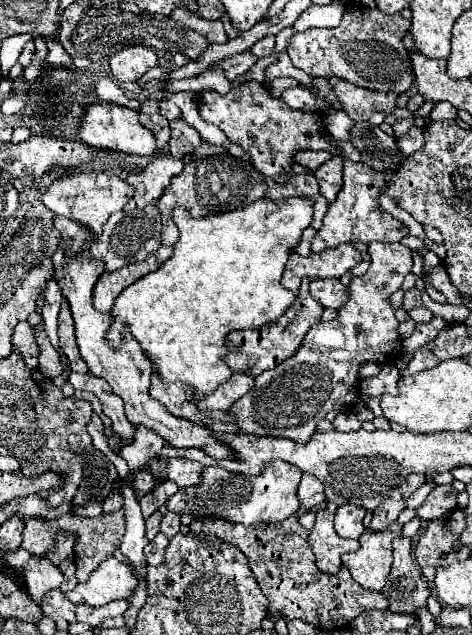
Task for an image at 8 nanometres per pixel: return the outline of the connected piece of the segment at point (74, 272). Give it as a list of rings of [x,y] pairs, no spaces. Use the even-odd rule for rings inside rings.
[[[54,218],[54,226],[56,230],[62,234],[62,244],[58,246],[58,250],[52,256],[54,262],[54,272],[56,272],[56,280],[62,288],[62,294],[66,296],[66,300],[70,302],[70,310],[74,316],[74,324],[76,324],[76,340],[78,340],[78,348],[80,354],[84,358],[84,362],[88,364],[88,370],[98,376],[104,378],[106,382],[110,382],[114,394],[118,394],[124,400],[124,410],[126,410],[126,418],[136,424],[136,426],[146,426],[152,432],[160,434],[172,448],[200,448],[206,454],[210,454],[210,458],[218,458],[218,460],[234,460],[234,450],[230,446],[226,446],[222,440],[218,440],[214,436],[212,430],[192,424],[184,418],[176,418],[172,416],[158,400],[154,400],[148,394],[150,388],[150,376],[152,376],[152,366],[150,360],[146,358],[146,354],[142,352],[142,348],[138,346],[138,342],[134,342],[132,338],[126,338],[126,342],[122,342],[122,346],[118,350],[110,350],[106,346],[104,334],[110,326],[110,314],[102,314],[96,312],[92,306],[92,288],[98,280],[98,276],[102,274],[102,266],[100,262],[94,262],[88,254],[88,250],[84,250],[82,254],[78,254],[78,258],[74,258],[74,262],[66,262],[66,254],[80,250],[86,242],[90,242],[90,234],[86,234],[86,230],[82,230],[82,226],[76,226],[76,222],[70,222],[68,218]]]

